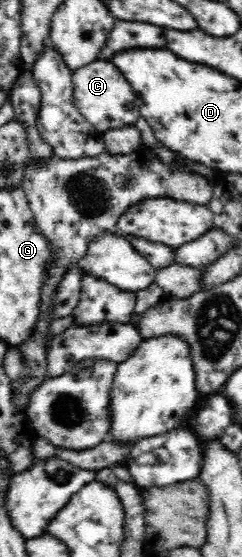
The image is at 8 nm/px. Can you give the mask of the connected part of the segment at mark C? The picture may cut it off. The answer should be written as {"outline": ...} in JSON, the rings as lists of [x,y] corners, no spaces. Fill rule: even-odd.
{"outline":[[[110,60],[91,62],[72,72],[73,99],[77,109],[87,122],[92,123],[100,133],[111,131],[126,125],[135,125],[142,117],[137,106],[135,90]]]}

